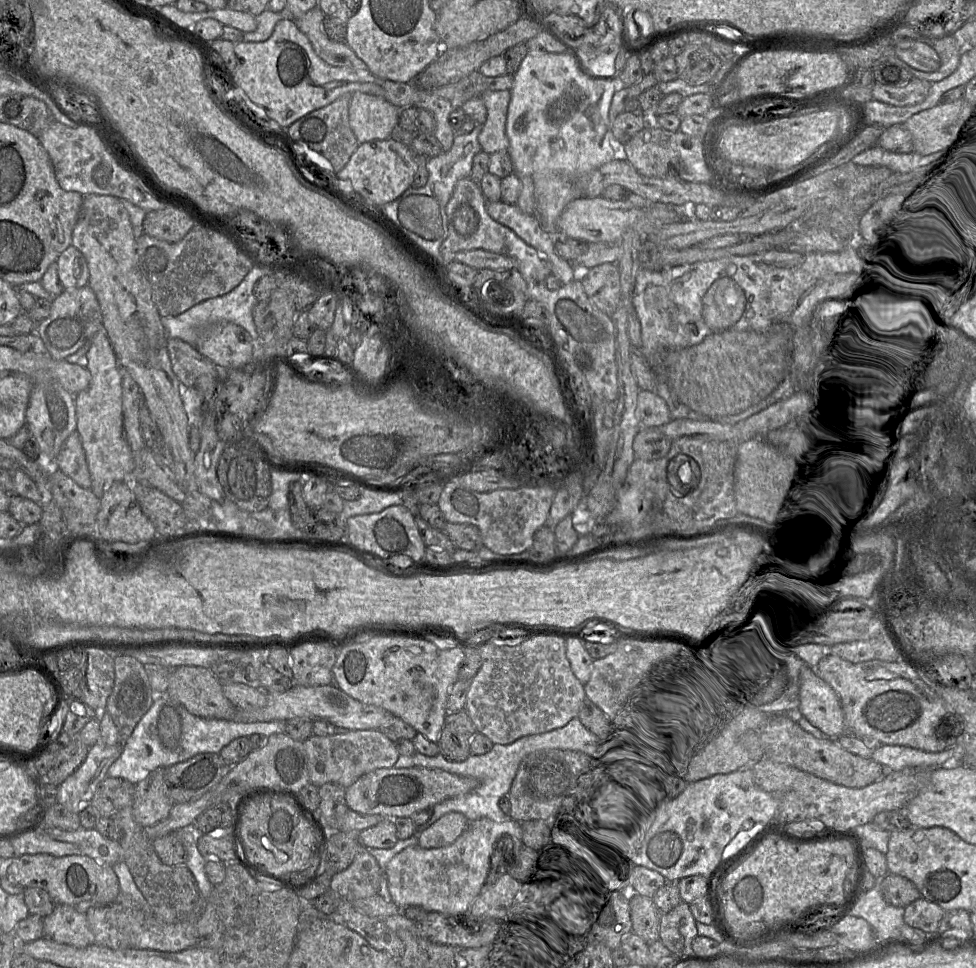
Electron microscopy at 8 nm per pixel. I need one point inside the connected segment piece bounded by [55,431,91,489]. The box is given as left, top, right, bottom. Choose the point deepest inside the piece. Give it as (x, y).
(71, 460)

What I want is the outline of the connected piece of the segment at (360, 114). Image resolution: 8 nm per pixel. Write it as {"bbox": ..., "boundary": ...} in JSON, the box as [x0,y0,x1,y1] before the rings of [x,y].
{"bbox":[349,92,400,144],"boundary":[[[356,92],[349,104],[349,125],[359,144],[386,140],[399,123],[400,112],[382,97]]]}

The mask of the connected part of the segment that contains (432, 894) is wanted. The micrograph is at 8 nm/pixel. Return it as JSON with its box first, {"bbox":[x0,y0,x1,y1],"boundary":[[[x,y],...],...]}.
{"bbox":[384,817,524,915],"boundary":[[[483,817],[474,821],[470,821],[465,831],[457,838],[455,842],[451,845],[441,848],[431,848],[424,849],[419,845],[409,846],[397,855],[395,855],[386,865],[384,869],[384,876],[387,880],[387,896],[390,900],[397,905],[401,910],[409,907],[416,906],[421,907],[425,911],[429,912],[438,912],[444,915],[464,915],[471,908],[472,903],[478,898],[479,895],[482,895],[485,890],[489,888],[492,884],[494,884],[501,876],[505,873],[509,872],[509,867],[505,864],[502,855],[501,855],[501,847],[502,847],[502,838],[506,835],[510,835],[515,843],[515,852],[516,852],[516,844],[517,841],[524,842],[524,831],[521,822],[518,822],[514,819],[510,819],[504,822],[496,822],[489,818]]]}

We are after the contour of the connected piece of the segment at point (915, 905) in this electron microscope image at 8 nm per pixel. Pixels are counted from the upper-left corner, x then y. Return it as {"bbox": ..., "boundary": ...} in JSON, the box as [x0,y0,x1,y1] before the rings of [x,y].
{"bbox":[904,896,944,933],"boundary":[[[921,896],[905,906],[904,922],[911,927],[931,933],[938,930],[944,912],[938,904]]]}

